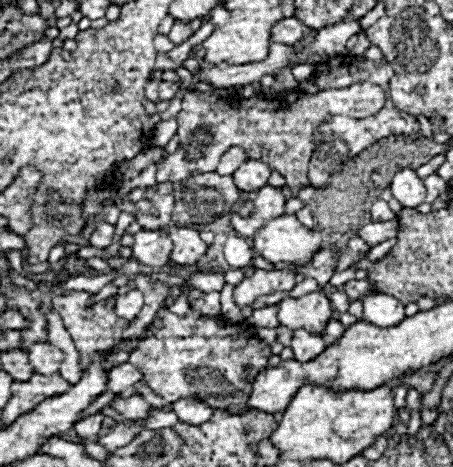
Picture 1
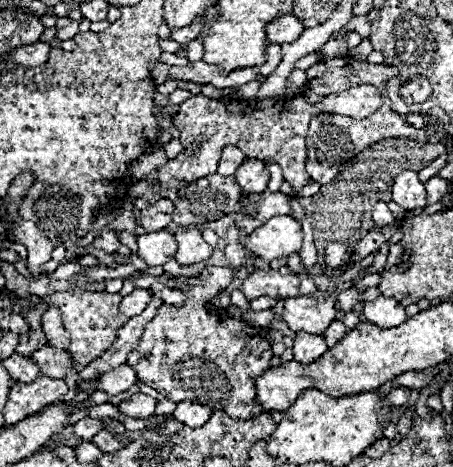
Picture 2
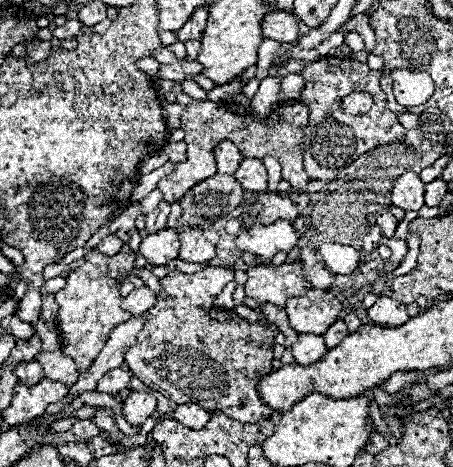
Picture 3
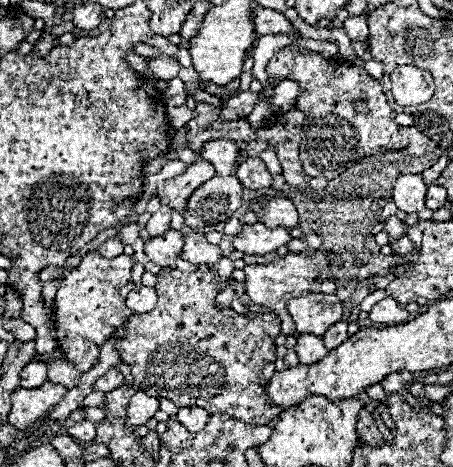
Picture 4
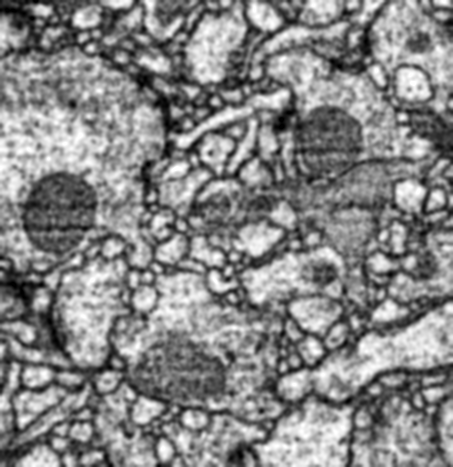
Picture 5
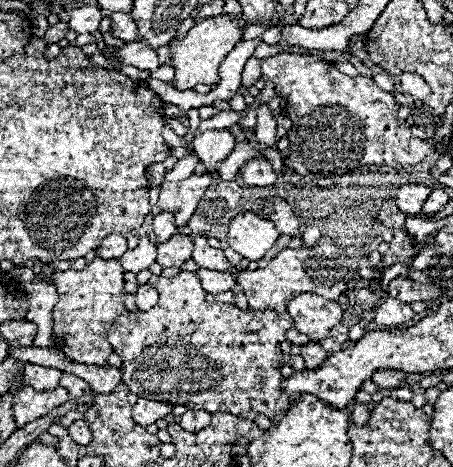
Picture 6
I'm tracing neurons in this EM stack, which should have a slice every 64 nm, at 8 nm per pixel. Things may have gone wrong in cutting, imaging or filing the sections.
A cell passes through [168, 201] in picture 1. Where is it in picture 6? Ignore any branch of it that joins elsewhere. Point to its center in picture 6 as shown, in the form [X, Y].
[164, 225]

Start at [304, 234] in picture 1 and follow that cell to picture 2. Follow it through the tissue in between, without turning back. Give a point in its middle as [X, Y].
[282, 236]

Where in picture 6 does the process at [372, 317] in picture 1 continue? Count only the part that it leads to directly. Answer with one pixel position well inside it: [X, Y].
[392, 314]

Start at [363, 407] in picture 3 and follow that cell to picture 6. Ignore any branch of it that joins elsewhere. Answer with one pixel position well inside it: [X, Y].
[312, 436]

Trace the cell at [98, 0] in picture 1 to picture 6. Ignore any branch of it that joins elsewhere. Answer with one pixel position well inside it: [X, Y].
[84, 20]

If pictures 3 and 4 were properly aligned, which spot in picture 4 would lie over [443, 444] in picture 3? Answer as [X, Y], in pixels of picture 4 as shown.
[443, 444]

